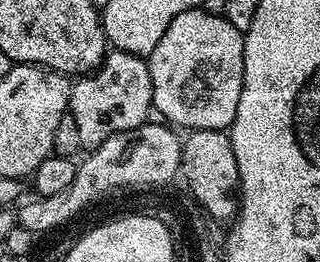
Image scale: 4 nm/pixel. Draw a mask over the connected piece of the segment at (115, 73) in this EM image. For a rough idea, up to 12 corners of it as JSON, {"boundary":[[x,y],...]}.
{"boundary":[[106,51],[74,79],[67,115],[97,148],[150,119],[149,66]]}

